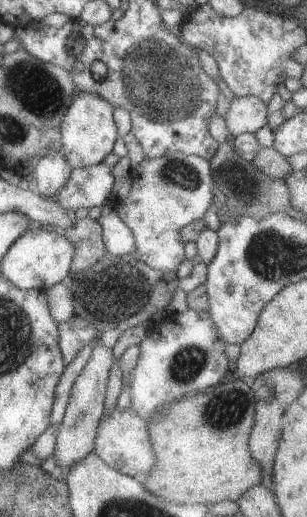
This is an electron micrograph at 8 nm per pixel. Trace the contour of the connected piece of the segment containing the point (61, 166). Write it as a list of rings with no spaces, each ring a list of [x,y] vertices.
[[[63,151],[50,152],[50,155],[38,164],[36,170],[38,193],[46,199],[58,200],[62,190],[68,186],[73,172],[74,168],[68,162]]]

